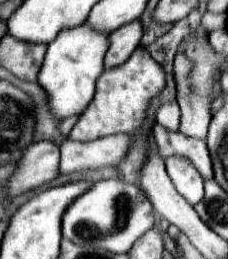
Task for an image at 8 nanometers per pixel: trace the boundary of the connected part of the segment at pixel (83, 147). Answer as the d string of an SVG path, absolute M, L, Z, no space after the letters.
M113 134L93 142L73 142L61 144L61 172L73 174L79 170L97 168L117 168L127 156L131 146L129 134Z

